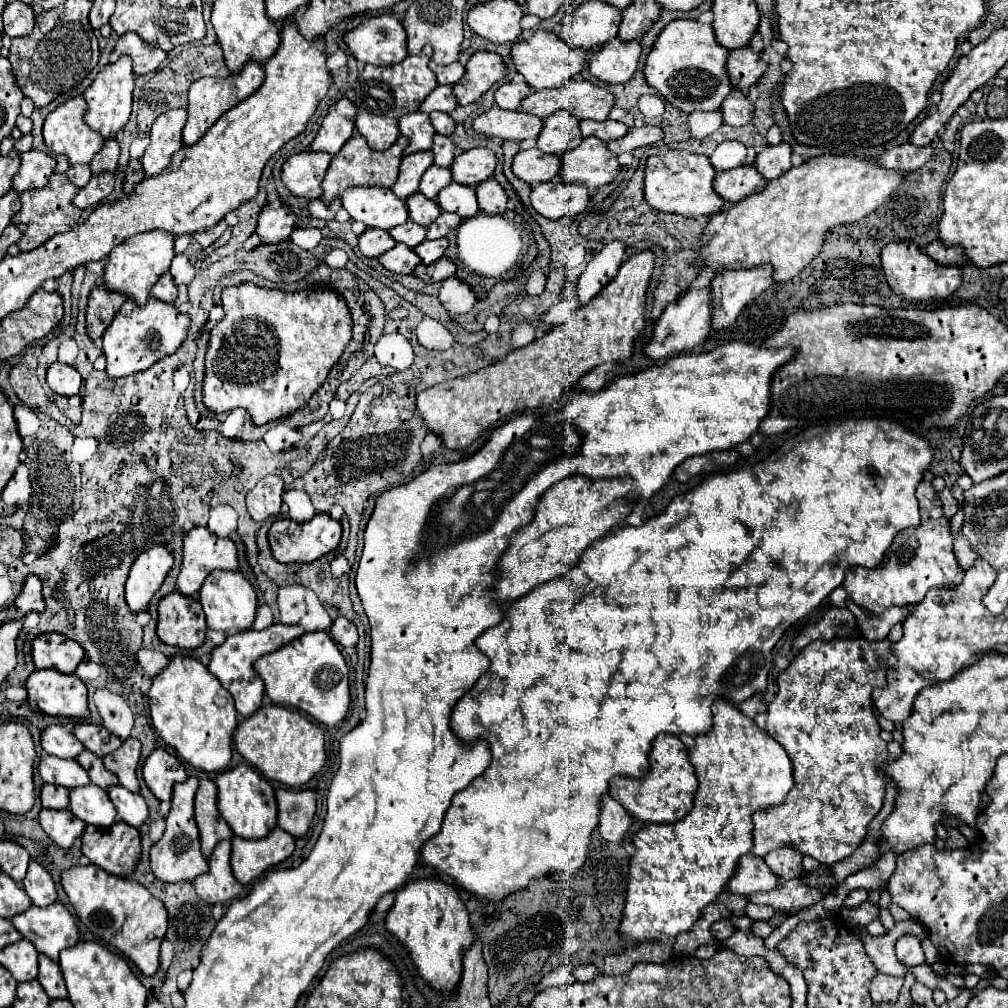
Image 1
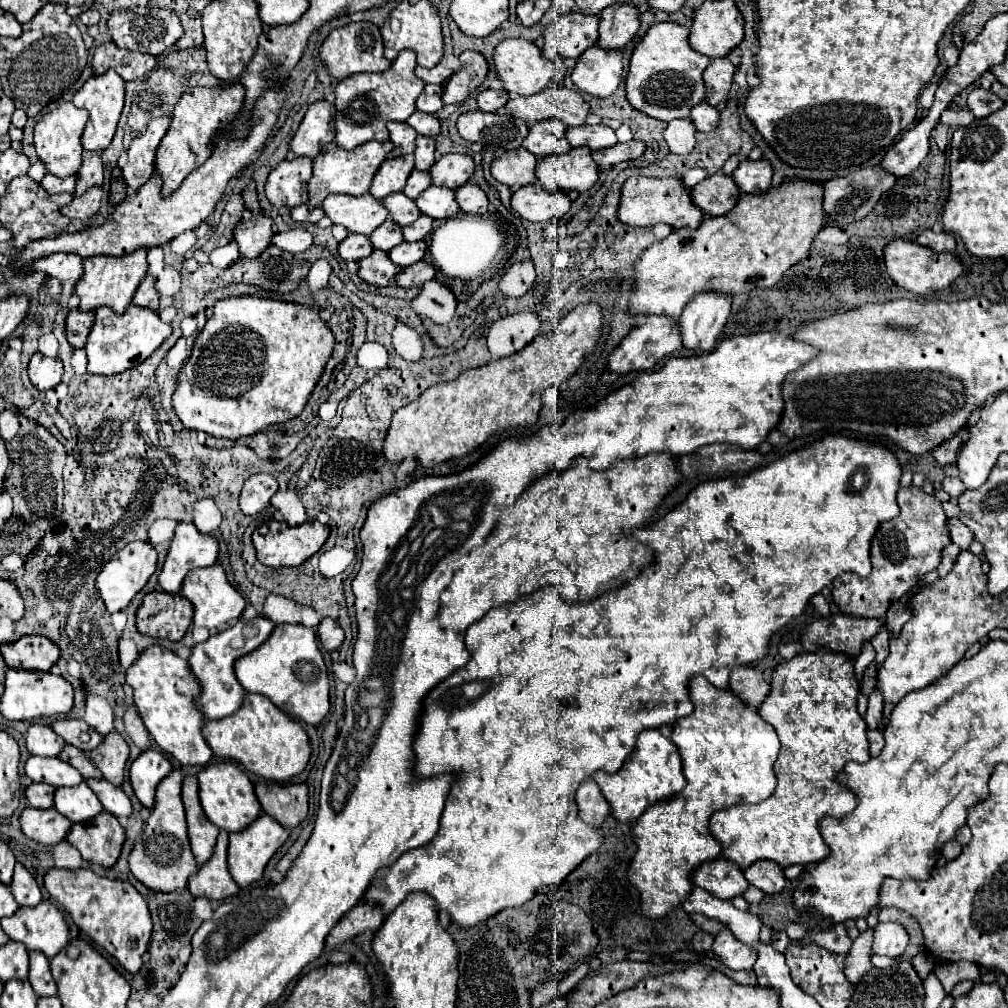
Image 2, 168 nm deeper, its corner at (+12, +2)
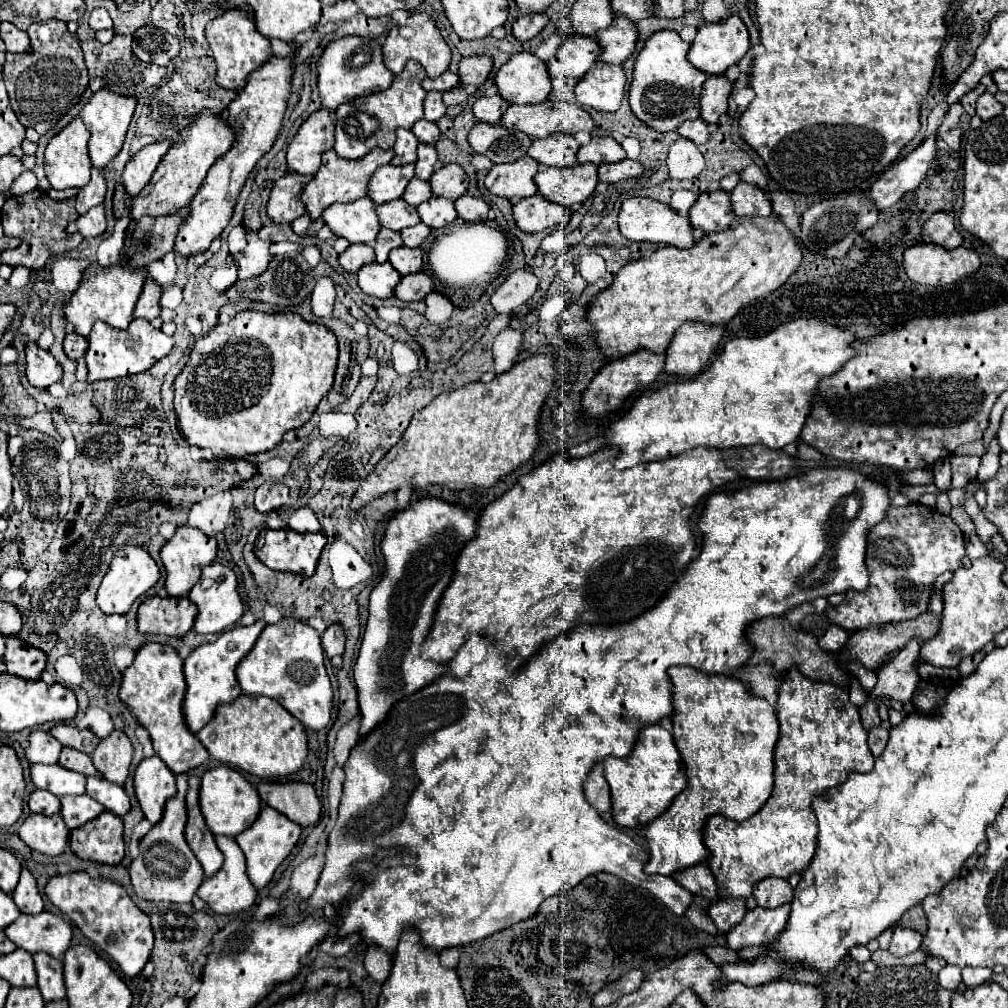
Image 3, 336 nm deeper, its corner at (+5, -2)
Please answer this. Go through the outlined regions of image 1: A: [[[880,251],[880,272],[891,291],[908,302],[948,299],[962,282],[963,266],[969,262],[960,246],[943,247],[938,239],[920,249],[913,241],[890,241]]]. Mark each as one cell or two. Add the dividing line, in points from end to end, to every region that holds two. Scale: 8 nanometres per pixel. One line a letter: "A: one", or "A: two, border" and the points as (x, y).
A: two, border (922, 250), (941, 265), (956, 265), (961, 269)

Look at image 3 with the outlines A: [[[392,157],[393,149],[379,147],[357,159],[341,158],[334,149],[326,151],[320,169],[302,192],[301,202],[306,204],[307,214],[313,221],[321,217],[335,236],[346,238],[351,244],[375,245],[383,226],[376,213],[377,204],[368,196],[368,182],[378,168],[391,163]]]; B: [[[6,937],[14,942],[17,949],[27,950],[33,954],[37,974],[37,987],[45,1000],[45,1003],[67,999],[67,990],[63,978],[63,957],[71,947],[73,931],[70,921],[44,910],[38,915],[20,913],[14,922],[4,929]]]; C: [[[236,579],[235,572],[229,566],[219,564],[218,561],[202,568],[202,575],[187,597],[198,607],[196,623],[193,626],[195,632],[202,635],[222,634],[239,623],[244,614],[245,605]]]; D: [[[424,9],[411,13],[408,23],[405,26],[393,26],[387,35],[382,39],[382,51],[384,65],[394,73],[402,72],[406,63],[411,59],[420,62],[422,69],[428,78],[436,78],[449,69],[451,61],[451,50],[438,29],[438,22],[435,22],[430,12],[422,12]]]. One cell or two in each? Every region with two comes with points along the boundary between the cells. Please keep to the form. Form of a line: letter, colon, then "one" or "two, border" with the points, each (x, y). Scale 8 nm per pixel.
A: two, border (367, 195), (358, 197), (353, 201), (331, 203), (320, 214), (321, 216)
B: two, border (33, 954), (40, 950), (45, 951), (52, 957), (62, 959)
C: one
D: one

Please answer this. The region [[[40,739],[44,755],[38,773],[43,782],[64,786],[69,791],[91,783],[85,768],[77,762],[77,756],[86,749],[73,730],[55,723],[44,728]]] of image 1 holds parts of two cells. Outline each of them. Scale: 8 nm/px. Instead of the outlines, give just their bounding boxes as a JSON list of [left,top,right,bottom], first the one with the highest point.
[[40,723,85,759],[38,754,91,791]]

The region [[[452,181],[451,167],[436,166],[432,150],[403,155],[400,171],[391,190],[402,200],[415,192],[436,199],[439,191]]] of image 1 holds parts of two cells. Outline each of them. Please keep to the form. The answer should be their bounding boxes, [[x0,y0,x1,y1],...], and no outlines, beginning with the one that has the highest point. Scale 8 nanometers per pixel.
[[390,150,434,200],[418,163,452,199]]

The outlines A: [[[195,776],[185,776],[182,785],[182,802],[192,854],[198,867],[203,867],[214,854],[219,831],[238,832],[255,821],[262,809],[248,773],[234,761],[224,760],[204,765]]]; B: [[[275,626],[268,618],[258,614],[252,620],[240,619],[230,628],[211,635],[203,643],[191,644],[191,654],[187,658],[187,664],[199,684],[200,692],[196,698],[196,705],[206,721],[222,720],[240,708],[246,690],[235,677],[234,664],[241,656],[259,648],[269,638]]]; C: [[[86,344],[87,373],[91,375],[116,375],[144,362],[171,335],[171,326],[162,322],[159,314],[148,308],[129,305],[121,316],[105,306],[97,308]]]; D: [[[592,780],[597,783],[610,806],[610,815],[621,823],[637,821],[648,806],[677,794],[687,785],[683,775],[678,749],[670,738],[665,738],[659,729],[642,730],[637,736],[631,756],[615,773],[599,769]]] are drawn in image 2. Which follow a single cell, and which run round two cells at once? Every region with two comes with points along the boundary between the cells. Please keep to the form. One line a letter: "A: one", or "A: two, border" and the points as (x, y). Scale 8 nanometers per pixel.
A: two, border (196, 775), (197, 795), (200, 805), (204, 814), (220, 829)
B: one
C: one
D: one

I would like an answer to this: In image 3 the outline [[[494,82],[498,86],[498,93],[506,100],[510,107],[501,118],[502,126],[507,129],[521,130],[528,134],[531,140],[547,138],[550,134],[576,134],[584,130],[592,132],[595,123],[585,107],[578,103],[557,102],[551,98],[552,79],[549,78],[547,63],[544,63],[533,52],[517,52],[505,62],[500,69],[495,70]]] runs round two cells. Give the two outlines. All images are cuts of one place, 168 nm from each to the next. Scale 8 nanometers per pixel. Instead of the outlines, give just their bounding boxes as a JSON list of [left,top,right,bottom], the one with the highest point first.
[[494,52,552,105],[501,98,595,140]]

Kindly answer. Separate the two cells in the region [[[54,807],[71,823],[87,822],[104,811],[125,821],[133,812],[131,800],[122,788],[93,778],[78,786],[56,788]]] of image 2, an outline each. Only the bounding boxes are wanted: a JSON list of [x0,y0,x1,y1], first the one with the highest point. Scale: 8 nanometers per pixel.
[[86,778,133,821],[54,781,104,823]]

